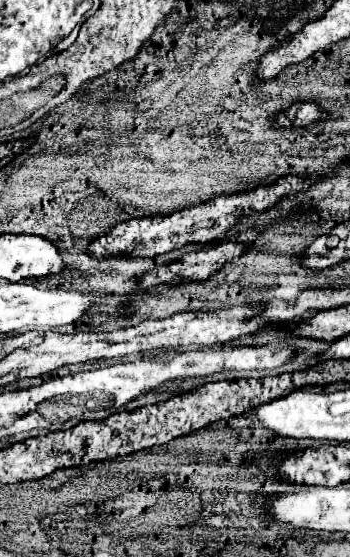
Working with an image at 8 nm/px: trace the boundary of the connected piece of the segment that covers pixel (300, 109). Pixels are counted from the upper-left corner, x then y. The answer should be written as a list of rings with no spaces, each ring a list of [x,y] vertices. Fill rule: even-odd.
[[[297,103],[283,115],[279,115],[277,125],[309,125],[319,121],[321,117],[323,115],[319,113],[319,107],[315,103]]]

